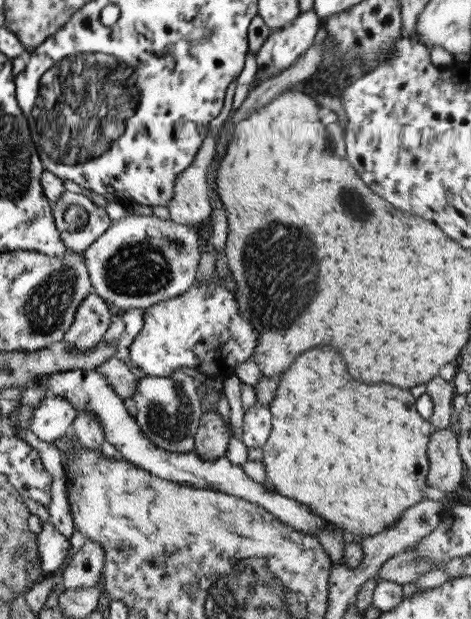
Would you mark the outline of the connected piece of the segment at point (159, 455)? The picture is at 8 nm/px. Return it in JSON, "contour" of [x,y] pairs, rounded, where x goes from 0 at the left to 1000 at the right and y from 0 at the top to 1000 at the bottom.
{"contour":[[[151,596],[83,606],[72,609],[68,620],[96,624],[96,638],[100,641],[121,640],[121,643],[138,643],[146,653],[155,654],[161,666],[185,666],[185,669],[202,672],[202,679],[214,688],[221,711],[227,711],[236,721],[246,724],[257,742],[285,750],[287,754],[310,759],[325,769],[374,780],[391,780],[418,790],[473,795],[546,813],[546,816],[571,826],[588,840],[609,845],[622,855],[652,861],[652,864],[673,866],[673,861],[686,858],[686,855],[713,859],[711,853],[703,853],[690,840],[682,840],[682,834],[665,830],[652,817],[635,814],[631,808],[594,801],[580,792],[571,793],[554,779],[524,771],[512,759],[510,751],[486,746],[476,737],[454,742],[431,742],[414,730],[386,733],[333,724],[299,698],[295,687],[287,683],[287,677],[270,667],[261,646],[236,628],[236,622],[223,616],[223,609],[202,598]]]}

